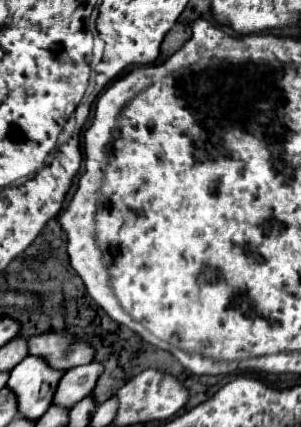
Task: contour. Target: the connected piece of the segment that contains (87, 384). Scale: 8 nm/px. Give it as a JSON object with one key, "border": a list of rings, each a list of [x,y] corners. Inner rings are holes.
{"border":[[[88,363],[88,365],[80,365],[80,367],[66,371],[56,387],[52,405],[72,409],[78,401],[82,401],[84,397],[92,393],[100,373],[102,373],[100,363]]]}

